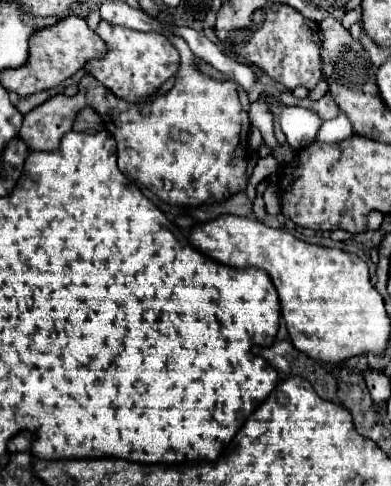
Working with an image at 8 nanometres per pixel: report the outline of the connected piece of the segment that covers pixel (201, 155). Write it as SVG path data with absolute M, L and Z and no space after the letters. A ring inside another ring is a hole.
M164 31L172 45L180 51L180 71L176 73L176 85L166 93L156 97L152 103L132 105L118 99L112 91L102 87L101 83L94 81L94 77L84 75L79 82L79 91L69 97L60 93L46 103L38 105L30 113L24 115L24 123L20 129L20 137L32 151L56 151L60 145L62 135L72 130L72 123L76 115L84 107L92 107L104 121L108 133L118 143L118 167L120 171L134 181L146 185L154 195L160 199L174 203L174 205L202 205L202 203L220 203L228 197L246 189L248 175L246 175L246 157L248 157L248 131L250 119L248 113L242 109L238 101L238 91L234 81L216 81L206 77L194 67L194 55L186 41L170 31Z

